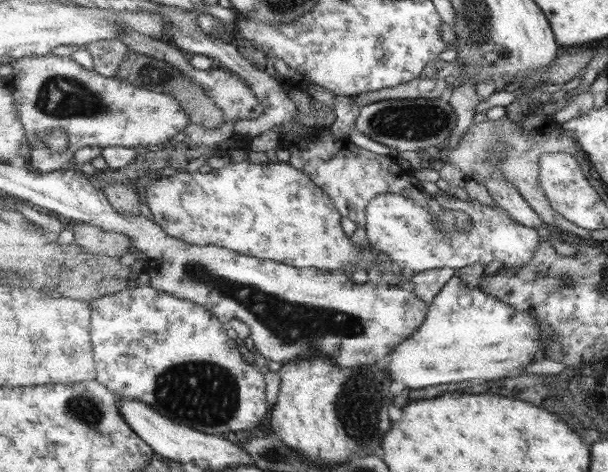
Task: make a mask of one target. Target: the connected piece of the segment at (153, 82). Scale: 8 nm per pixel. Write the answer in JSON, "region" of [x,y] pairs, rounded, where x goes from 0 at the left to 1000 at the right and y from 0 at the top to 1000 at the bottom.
{"region":[[[219,108],[207,127],[201,129],[189,163],[199,165],[201,174],[215,174],[230,186],[281,199],[301,220],[316,261],[329,263],[344,275],[362,271],[372,256],[368,235],[332,180],[326,180],[317,165],[283,133],[263,127],[260,121]]]}

